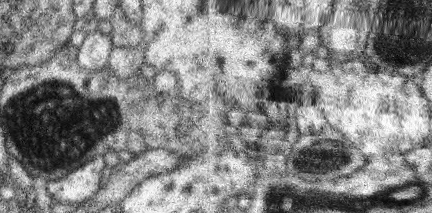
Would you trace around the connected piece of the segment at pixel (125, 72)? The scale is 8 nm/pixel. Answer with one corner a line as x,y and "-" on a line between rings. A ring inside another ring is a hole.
141,41
136,47
113,48
108,60
108,68
113,74
126,81
129,77
141,73
141,65
147,60
144,56
146,42

